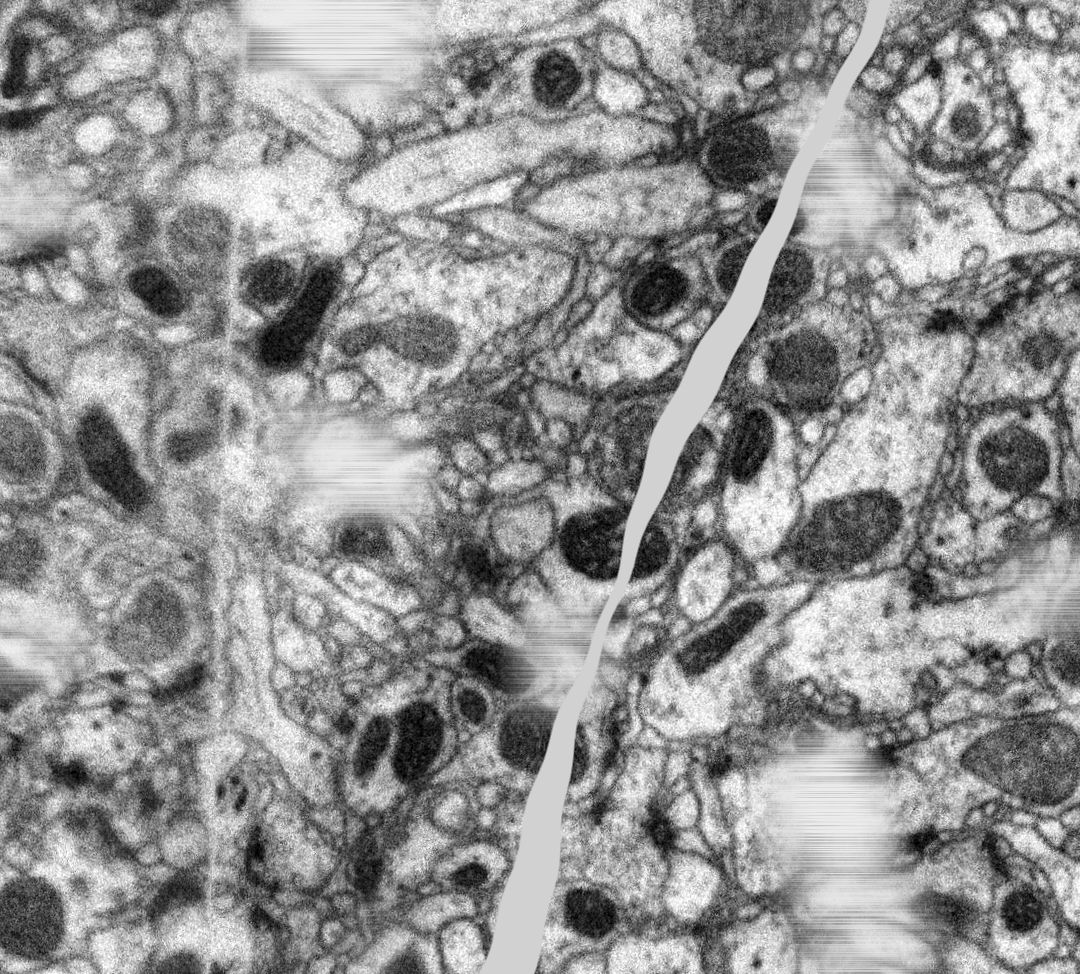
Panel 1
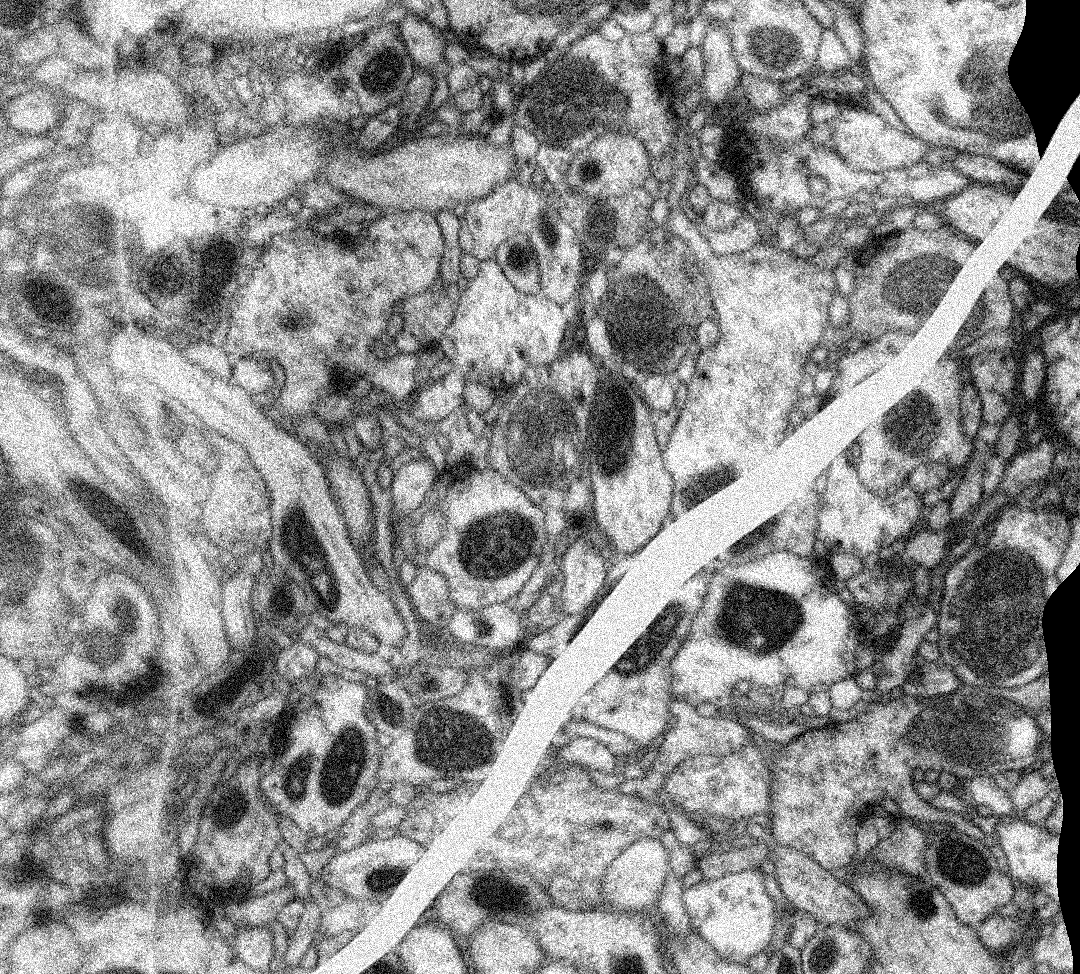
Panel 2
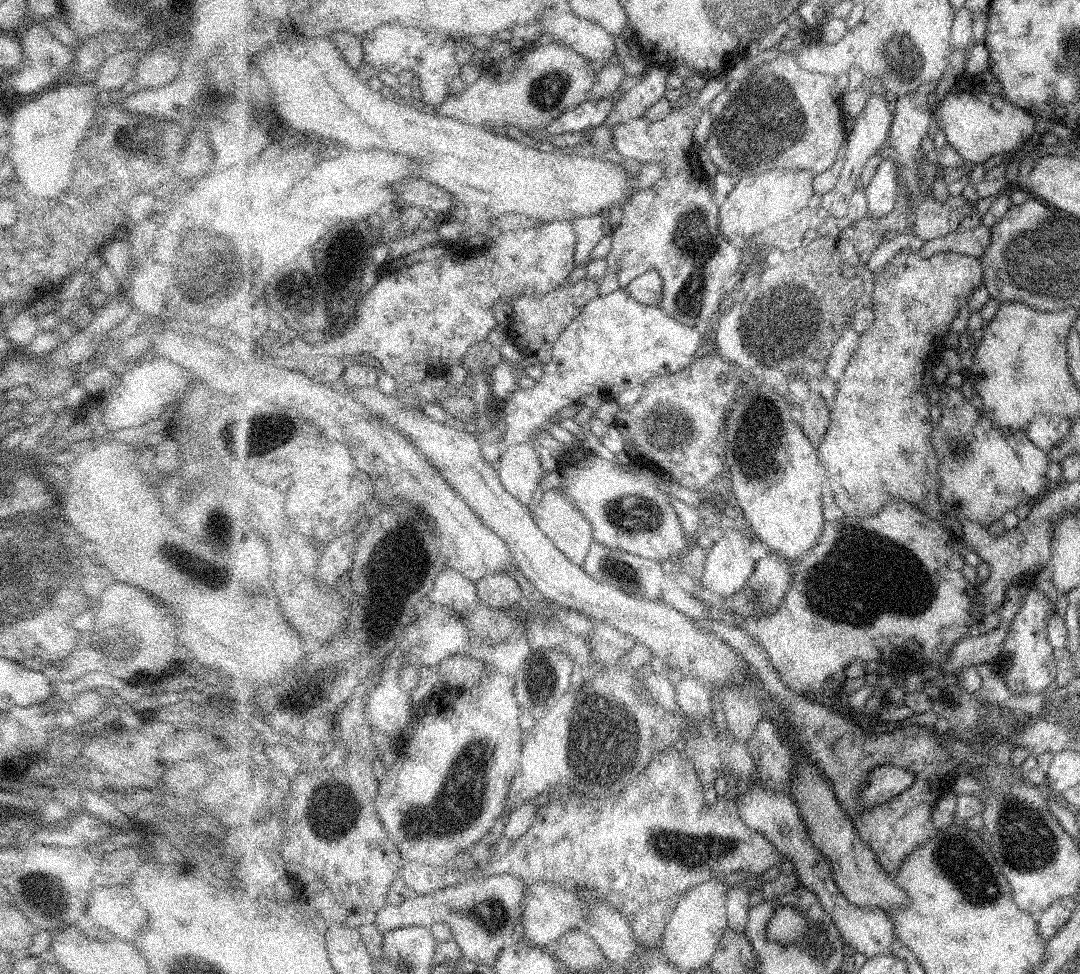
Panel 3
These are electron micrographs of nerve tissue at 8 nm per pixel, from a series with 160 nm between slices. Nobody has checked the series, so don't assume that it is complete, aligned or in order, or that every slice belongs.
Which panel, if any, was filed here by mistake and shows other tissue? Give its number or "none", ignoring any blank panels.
none

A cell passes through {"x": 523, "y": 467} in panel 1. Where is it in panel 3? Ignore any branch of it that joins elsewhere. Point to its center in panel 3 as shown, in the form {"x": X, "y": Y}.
{"x": 521, "y": 469}

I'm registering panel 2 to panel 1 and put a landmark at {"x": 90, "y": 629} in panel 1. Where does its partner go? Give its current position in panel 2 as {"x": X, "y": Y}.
{"x": 68, "y": 636}

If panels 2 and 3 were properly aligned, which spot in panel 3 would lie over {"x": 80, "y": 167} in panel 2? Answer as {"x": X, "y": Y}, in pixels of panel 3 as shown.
{"x": 206, "y": 180}

